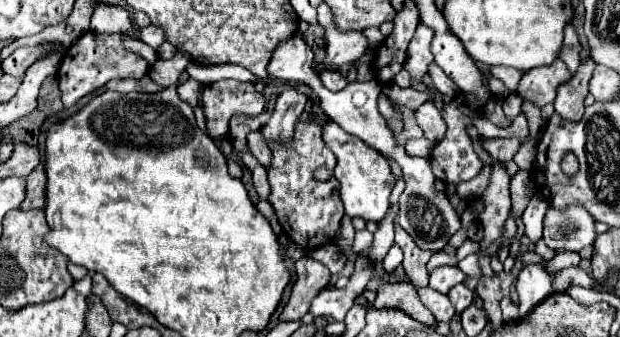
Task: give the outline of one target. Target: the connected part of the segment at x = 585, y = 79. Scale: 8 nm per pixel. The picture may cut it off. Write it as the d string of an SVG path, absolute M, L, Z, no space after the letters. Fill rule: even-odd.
M585 56L581 66L577 68L577 72L557 88L557 98L555 98L555 112L557 114L561 114L567 120L581 118L581 114L585 110L583 100L587 96L587 84L591 80L593 68L595 68L593 58Z

